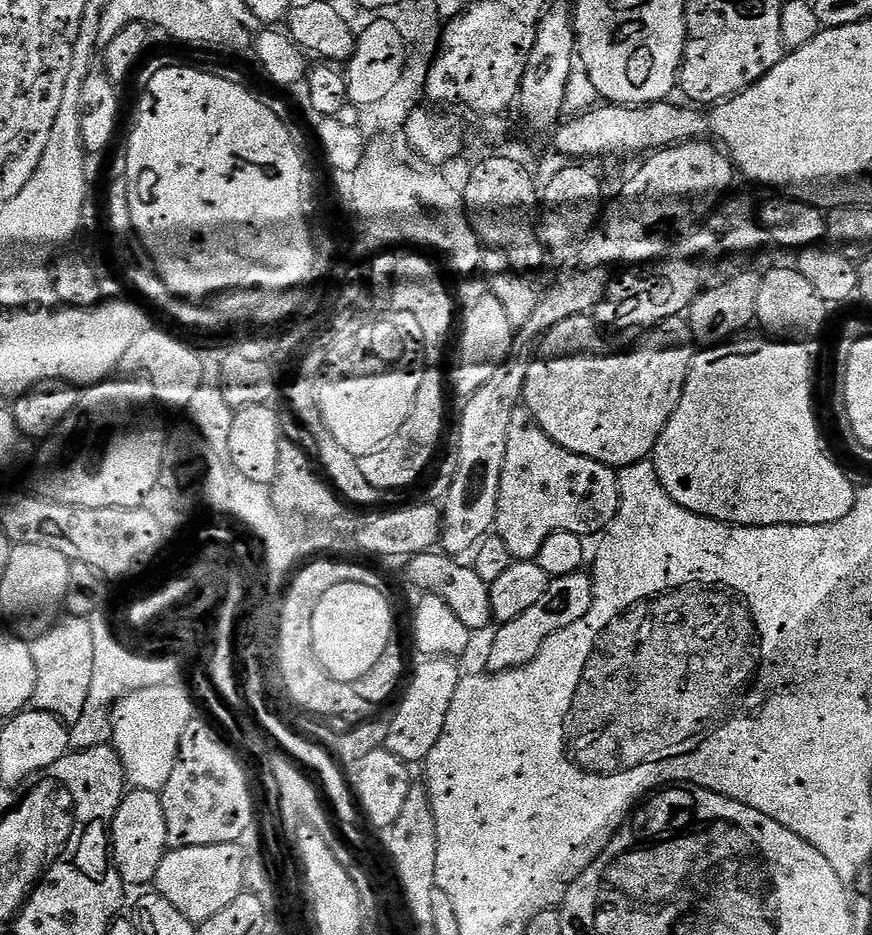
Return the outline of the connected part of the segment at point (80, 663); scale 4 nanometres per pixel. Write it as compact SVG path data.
M65 615L51 628L31 641L36 685L32 695L35 711L54 714L61 722L71 726L78 722L86 697L90 695L90 682L94 678L94 630L86 616Z

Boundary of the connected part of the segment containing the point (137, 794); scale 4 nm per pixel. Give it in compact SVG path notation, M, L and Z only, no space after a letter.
M141 788L129 791L118 806L110 829L110 856L125 885L151 885L158 874L158 866L162 866L162 858L169 850L166 814L162 814L160 794Z

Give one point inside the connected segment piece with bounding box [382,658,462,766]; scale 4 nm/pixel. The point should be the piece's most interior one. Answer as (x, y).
(415, 728)

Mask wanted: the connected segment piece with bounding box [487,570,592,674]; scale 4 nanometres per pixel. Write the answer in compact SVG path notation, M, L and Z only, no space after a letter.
M587 571L549 579L546 594L542 594L542 598L538 598L538 602L534 602L526 614L518 614L518 618L497 627L496 637L488 648L487 671L495 674L528 664L555 632L578 622L578 618L586 618L586 610L590 610L591 605L592 577Z

